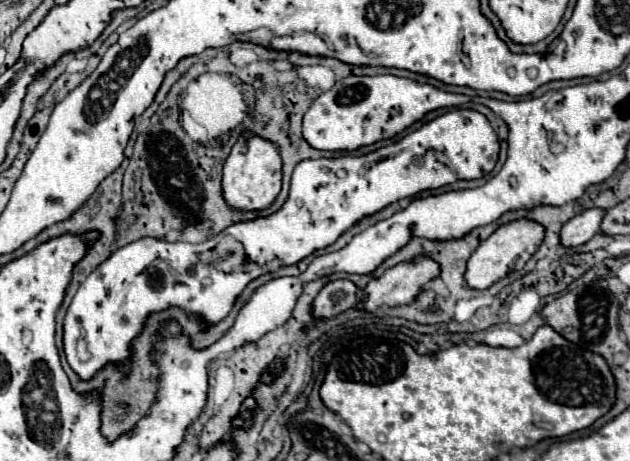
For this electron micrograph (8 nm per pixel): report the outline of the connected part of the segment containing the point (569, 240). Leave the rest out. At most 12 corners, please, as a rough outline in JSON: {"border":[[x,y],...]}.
{"border":[[592,208],[560,232],[566,248],[582,246],[600,230],[604,212]]}

